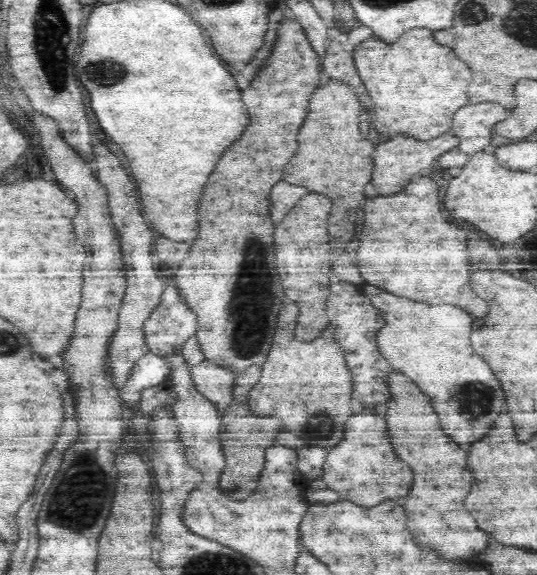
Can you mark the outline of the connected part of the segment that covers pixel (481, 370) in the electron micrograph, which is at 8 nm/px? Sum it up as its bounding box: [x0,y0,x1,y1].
[359,285,505,443]

